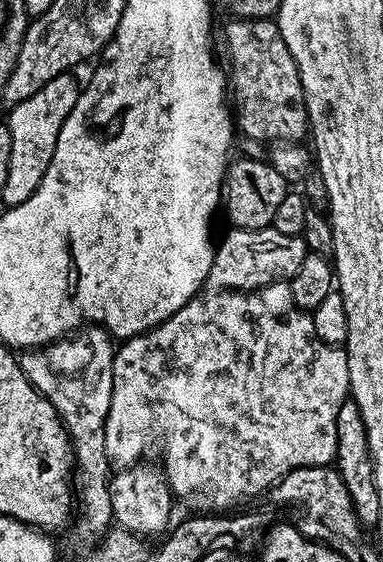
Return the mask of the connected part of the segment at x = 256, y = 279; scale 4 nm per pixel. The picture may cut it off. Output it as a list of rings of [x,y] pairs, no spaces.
[[[272,226],[262,227],[260,231],[240,231],[238,229],[228,230],[228,235],[223,240],[218,240],[211,257],[211,268],[207,274],[210,286],[215,289],[226,289],[228,291],[256,291],[258,287],[264,287],[270,283],[289,281],[293,273],[297,273],[301,261],[309,254],[306,241],[302,235],[286,235],[277,233]]]

